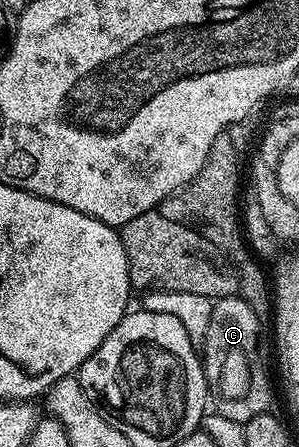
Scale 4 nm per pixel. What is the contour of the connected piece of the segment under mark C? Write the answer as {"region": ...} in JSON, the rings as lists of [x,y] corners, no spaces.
{"region":[[[225,297],[213,302],[210,313],[209,328],[206,329],[202,344],[202,362],[204,375],[208,378],[210,403],[214,411],[231,421],[245,423],[250,417],[258,417],[258,413],[269,410],[272,403],[272,387],[268,384],[268,375],[260,364],[260,323],[261,316],[250,309],[250,305],[239,297]]]}

